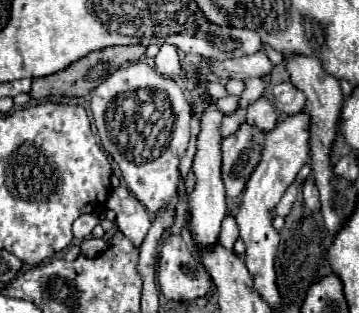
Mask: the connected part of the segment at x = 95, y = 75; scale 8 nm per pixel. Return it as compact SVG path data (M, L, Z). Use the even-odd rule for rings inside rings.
M122 45L122 47L104 47L102 51L92 51L90 55L74 61L70 67L54 73L54 75L46 75L40 79L34 79L32 83L32 91L30 95L34 99L46 99L50 95L58 95L58 97L80 97L86 95L90 91L94 91L94 87L98 83L102 83L102 79L106 79L110 73L114 73L116 69L120 69L120 65L128 65L128 63L136 63L140 61L140 57L144 57L146 47L142 45Z

